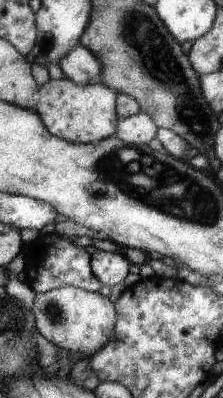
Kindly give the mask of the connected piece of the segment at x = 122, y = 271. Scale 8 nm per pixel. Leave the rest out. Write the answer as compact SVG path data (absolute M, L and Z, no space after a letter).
M96 249L92 253L92 269L95 276L110 287L123 284L130 275L129 268L131 268L131 261L125 257L122 250L116 253Z

